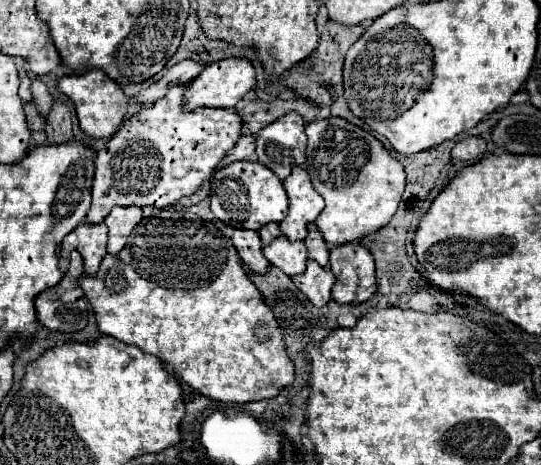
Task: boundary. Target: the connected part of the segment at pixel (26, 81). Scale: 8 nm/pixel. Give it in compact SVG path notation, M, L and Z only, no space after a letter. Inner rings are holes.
M23 71L20 72L19 78L21 84L19 86L18 94L22 99L23 104L26 104L27 102L31 102L31 100L34 100L30 89L31 80Z

